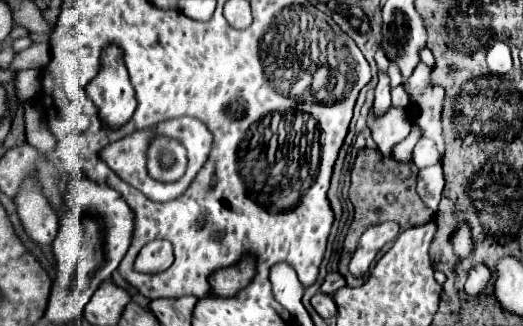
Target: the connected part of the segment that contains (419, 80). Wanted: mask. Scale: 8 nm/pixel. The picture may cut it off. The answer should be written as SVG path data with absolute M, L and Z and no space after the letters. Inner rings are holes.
M428 62L418 64L412 72L412 78L404 84L404 88L411 100L421 107L417 123L424 132L424 136L434 138L440 148L440 154L444 154L444 140L442 140L442 126L440 126L444 88L432 88L430 72L432 72L432 66Z

